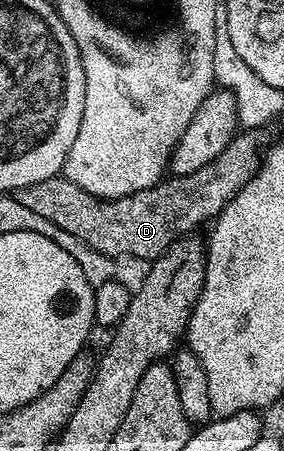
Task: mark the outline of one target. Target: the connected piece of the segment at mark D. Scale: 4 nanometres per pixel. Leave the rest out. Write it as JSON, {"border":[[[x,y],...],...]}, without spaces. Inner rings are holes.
{"border":[[[262,128],[239,131],[208,166],[200,166],[200,170],[192,170],[192,174],[171,175],[150,188],[115,200],[88,194],[88,190],[76,186],[65,174],[19,188],[16,195],[28,210],[56,222],[60,230],[68,230],[68,234],[80,238],[80,242],[92,246],[92,250],[100,250],[100,254],[153,262],[172,242],[198,230],[205,220],[210,222],[219,216],[230,199],[256,175],[268,144],[264,133]]]}

